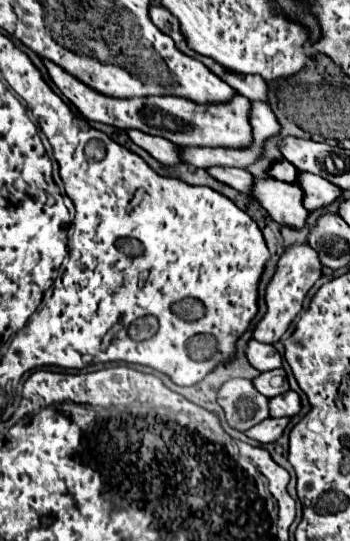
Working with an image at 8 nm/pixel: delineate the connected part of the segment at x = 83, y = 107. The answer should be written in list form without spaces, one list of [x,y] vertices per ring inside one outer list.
[[[44,61],[52,81],[56,87],[68,97],[68,101],[88,119],[106,125],[114,125],[118,129],[138,129],[148,135],[160,135],[180,147],[224,147],[224,149],[246,149],[252,145],[252,127],[250,127],[250,111],[252,101],[248,97],[236,95],[232,103],[224,103],[224,107],[200,107],[198,103],[188,103],[188,99],[172,99],[172,97],[148,97],[148,99],[112,99],[100,95],[74,79],[70,73],[62,71],[58,65]]]

